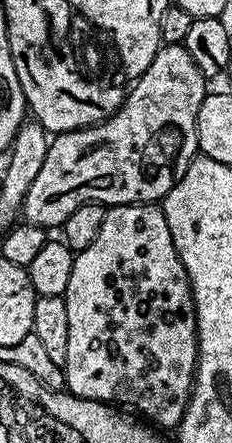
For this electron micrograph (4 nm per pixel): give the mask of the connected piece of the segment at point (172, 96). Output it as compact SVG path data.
M163 43L156 51L156 59L152 59L152 63L148 63L148 71L144 71L133 82L134 85L128 89L126 93L126 102L112 114L107 121L101 121L99 125L89 125L83 129L76 131L68 131L67 133L59 133L51 140L48 147L48 155L44 155L44 163L40 163L40 171L36 174L36 179L32 183L32 187L28 187L28 195L24 195L22 200L21 216L24 218L25 224L39 225L47 231L53 230L52 227L60 227L68 219L68 215L72 215L72 211L76 211L76 207L80 207L89 201L96 201L99 205L107 207L112 205L141 205L143 203L161 202L167 195L168 191L172 191L172 187L184 175L184 171L188 171L190 162L194 160L198 153L198 136L196 135L196 119L200 111L200 103L204 103L208 92L208 79L200 71L200 67L196 67L196 63L192 63L192 55L188 55L185 44L168 45Z

